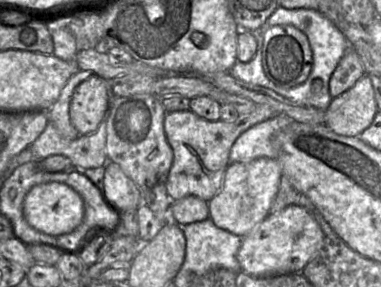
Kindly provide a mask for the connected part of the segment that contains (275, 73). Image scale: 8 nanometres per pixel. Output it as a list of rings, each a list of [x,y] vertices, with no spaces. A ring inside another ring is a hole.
[[[292,25],[261,28],[263,34],[262,67],[266,77],[277,87],[288,89],[302,84],[309,76],[313,55],[307,36]]]

